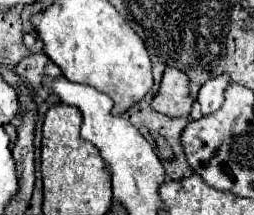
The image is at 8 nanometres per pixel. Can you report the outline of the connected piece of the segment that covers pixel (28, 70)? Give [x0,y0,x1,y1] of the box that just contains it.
[16,51,48,89]

